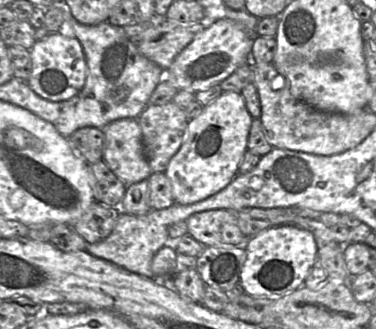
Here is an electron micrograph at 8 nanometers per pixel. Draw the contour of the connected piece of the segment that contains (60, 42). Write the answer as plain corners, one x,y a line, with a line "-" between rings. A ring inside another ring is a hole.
52,33
36,42
30,49
32,70
28,86
40,97
49,101
65,101
76,96
84,87
87,78
87,63
80,41
60,33

